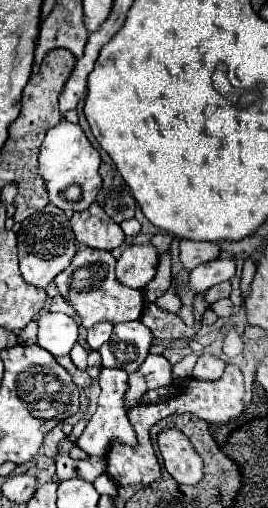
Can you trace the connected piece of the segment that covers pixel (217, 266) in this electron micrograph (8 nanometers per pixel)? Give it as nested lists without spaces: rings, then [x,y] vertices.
[[[215,259],[195,267],[189,275],[189,285],[193,293],[203,293],[217,283],[229,281],[235,275],[235,261],[233,259]]]

